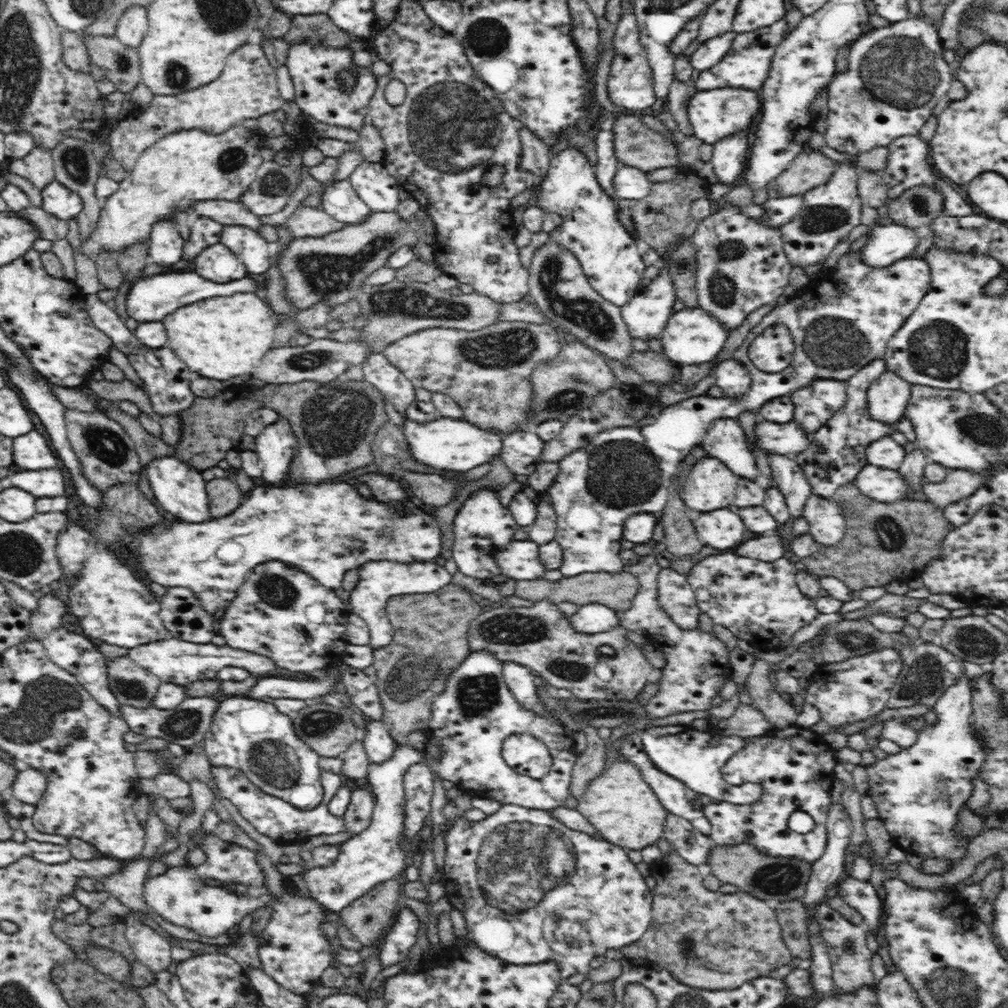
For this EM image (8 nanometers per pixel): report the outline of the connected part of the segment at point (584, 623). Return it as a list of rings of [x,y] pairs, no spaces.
[[[602,604],[582,605],[569,617],[575,630],[584,634],[598,634],[619,625],[620,613]]]

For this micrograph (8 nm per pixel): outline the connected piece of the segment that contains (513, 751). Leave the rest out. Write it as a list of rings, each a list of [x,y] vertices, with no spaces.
[[[528,732],[512,734],[504,739],[502,755],[516,773],[536,780],[551,770],[553,761],[544,741]]]

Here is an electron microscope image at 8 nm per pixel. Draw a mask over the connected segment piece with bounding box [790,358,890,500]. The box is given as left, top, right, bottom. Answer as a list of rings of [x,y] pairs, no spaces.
[[[876,359],[856,371],[847,381],[847,399],[844,406],[836,411],[827,423],[813,435],[810,446],[802,452],[790,455],[803,467],[804,476],[811,484],[811,492],[832,500],[832,495],[843,484],[852,483],[855,476],[868,464],[867,446],[875,440],[889,436],[890,425],[876,420],[868,412],[867,390],[871,382],[878,379],[888,368],[885,359]]]

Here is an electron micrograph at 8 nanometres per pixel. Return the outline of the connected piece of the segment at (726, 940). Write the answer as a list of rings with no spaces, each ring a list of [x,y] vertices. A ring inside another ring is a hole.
[[[674,849],[664,853],[660,860],[651,862],[649,870],[657,882],[651,890],[653,919],[635,943],[619,948],[628,959],[658,963],[678,982],[710,991],[732,990],[755,978],[772,976],[776,968],[792,960],[790,949],[783,942],[776,911],[769,908],[766,901],[742,891],[724,894],[707,889],[698,865],[688,863]]]

